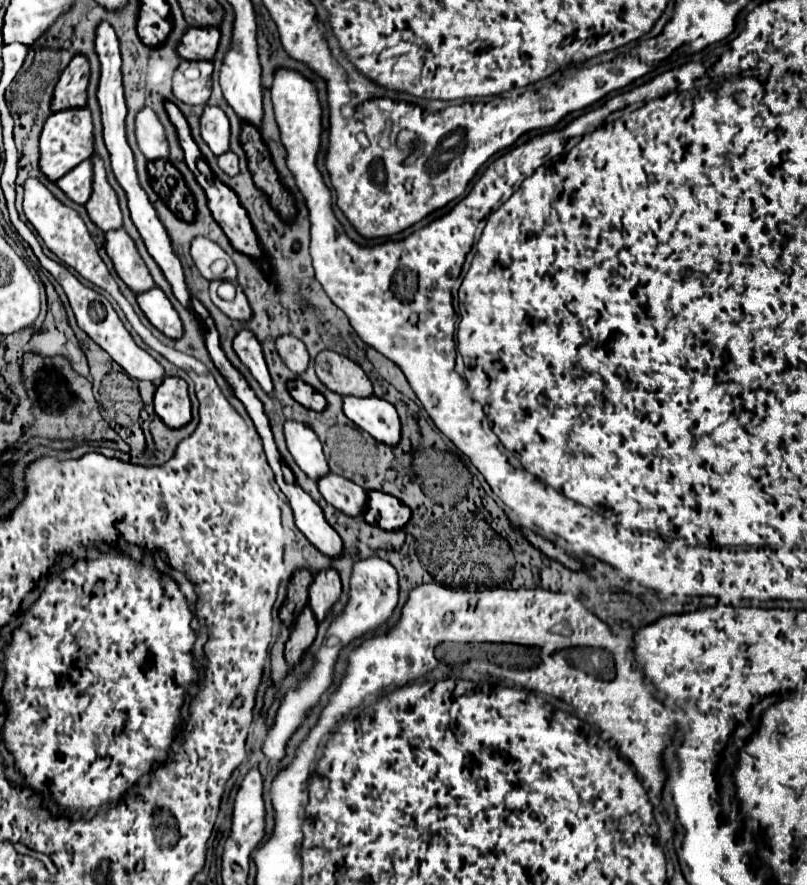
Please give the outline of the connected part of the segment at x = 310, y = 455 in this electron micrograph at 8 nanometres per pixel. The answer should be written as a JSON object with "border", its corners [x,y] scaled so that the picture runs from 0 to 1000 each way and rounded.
{"border":[[[353,475],[351,486],[353,486],[356,506],[363,513],[371,529],[380,533],[385,542],[395,542],[395,538],[403,538],[408,533],[408,527],[393,490],[383,481],[368,475]]]}

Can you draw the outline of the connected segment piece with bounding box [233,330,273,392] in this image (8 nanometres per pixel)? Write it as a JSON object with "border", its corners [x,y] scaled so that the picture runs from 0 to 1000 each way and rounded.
{"border":[[[311,373],[294,375],[294,380],[289,382],[289,395],[299,405],[299,409],[311,418],[311,423],[323,434],[323,438],[328,443],[336,443],[338,434],[336,434],[336,425],[331,420],[331,411],[328,411],[326,395],[318,380]]]}

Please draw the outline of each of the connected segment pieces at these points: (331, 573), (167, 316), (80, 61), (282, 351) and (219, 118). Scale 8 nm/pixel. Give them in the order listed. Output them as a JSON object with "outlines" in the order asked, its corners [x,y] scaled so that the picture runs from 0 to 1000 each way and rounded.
{"outlines":[[[[415,642],[395,644],[383,662],[383,685],[393,701],[400,701],[423,671],[423,655]]],[[[187,325],[182,330],[170,332],[170,344],[177,350],[177,355],[182,357],[182,362],[197,375],[202,375],[209,382],[224,382],[227,380],[227,368],[224,368],[222,357],[214,350],[207,334],[197,325]]],[[[93,63],[86,75],[78,79],[66,115],[63,115],[63,127],[73,124],[86,124],[86,122],[105,122],[108,118],[108,93],[110,93],[110,72],[105,63]]],[[[353,377],[353,380],[346,380],[343,382],[343,400],[348,402],[348,407],[353,409],[353,414],[366,420],[366,423],[375,423],[380,411],[383,411],[383,400],[380,400],[380,393],[378,389],[361,380],[361,377]]],[[[254,120],[247,133],[249,154],[266,176],[284,169],[284,136],[269,120]]]]}

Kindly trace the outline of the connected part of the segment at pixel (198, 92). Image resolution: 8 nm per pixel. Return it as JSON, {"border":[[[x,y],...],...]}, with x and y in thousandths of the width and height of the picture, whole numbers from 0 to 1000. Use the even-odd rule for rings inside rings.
{"border":[[[224,70],[222,77],[214,84],[214,106],[219,113],[229,118],[257,118],[259,106],[261,106],[261,81],[264,72],[261,70]],[[234,75],[247,77],[247,88],[244,90],[232,90],[229,79]]]}

